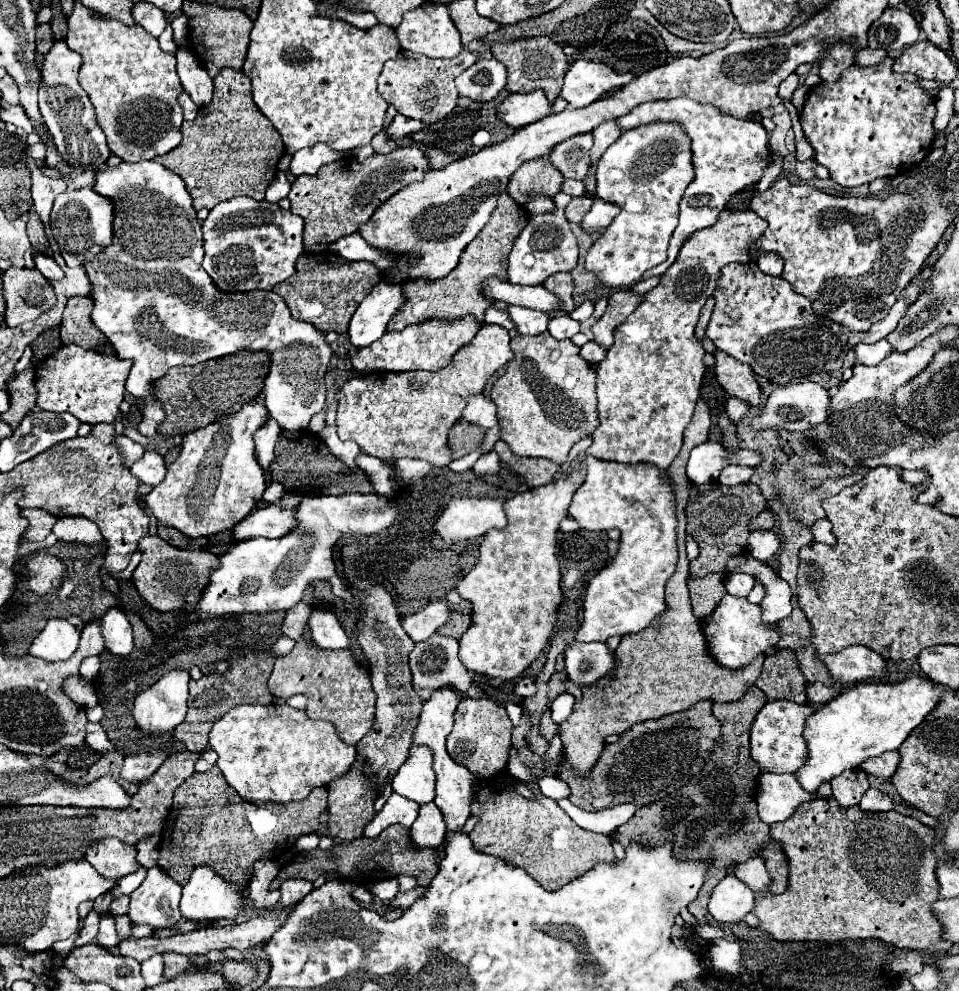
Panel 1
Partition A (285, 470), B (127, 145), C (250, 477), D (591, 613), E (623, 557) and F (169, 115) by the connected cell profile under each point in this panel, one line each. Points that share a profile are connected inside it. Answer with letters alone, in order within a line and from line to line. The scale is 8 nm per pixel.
A
B F
C
D E

